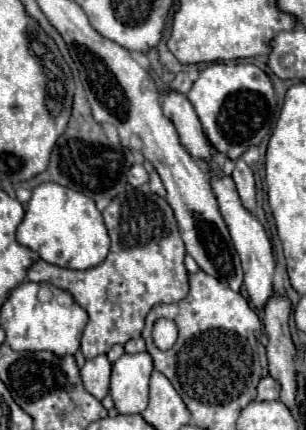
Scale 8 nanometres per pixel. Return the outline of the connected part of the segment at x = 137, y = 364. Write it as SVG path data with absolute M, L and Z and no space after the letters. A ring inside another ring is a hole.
M149 352L123 354L111 370L111 398L119 414L139 414L147 408L153 360Z

